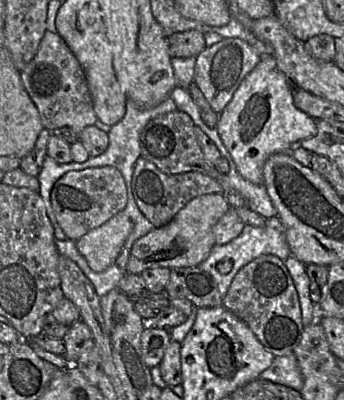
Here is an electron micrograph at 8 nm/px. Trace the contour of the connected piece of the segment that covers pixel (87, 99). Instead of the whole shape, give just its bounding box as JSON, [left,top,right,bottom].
[19,30,98,133]

